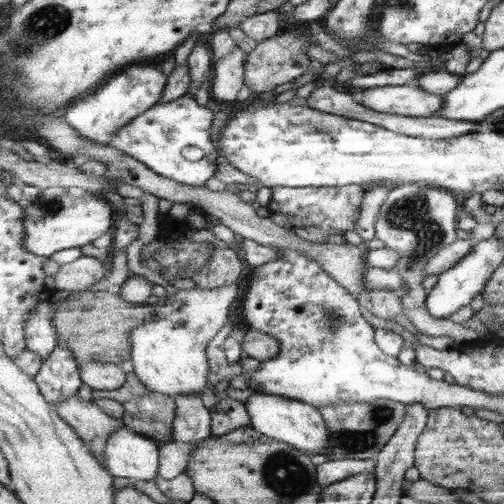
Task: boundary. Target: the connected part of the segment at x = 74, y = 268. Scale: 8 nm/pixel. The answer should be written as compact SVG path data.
M81 256L71 263L61 265L53 278L55 289L78 293L89 291L89 288L107 276L104 262L95 257Z

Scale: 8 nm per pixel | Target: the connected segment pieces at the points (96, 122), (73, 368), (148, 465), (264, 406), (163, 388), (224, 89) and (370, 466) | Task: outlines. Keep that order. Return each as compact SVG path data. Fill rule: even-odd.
M151 62L131 64L131 67L111 77L102 86L95 88L91 95L75 100L62 116L81 135L94 142L110 145L114 134L122 130L147 110L154 108L163 98L169 76L162 74Z
M57 346L51 356L44 360L34 379L45 400L55 407L66 398L75 396L84 383L78 360L64 346Z
M124 424L108 440L105 468L113 476L131 481L155 480L160 469L160 442Z
M254 392L244 403L252 418L252 428L261 435L292 444L310 454L326 454L330 450L332 432L322 412L314 405L302 400L260 392Z
M238 283L229 286L222 286L213 290L179 289L171 295L171 300L166 297L163 304L156 306L155 320L140 324L130 332L131 359L134 366L134 373L152 391L175 397L185 393L200 393L206 386L209 378L209 358L207 358L207 346L209 342L219 334L219 330L229 322L229 314L233 309L233 302L238 303L241 296L241 286Z
M237 47L212 66L212 92L217 101L237 101L237 94L246 83L245 62L249 54Z
M375 458L367 460L343 459L323 461L318 465L318 481L322 488L331 486L334 482L341 482L346 478L376 470Z

